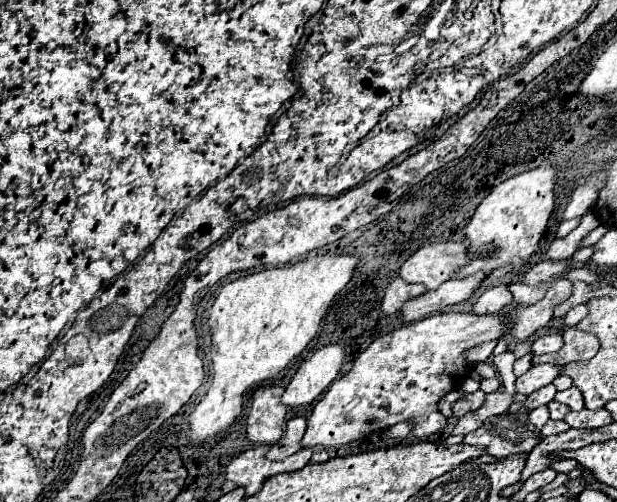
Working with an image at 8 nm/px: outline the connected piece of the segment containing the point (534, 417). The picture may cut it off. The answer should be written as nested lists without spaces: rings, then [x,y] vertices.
[[[542,405],[538,409],[532,409],[530,415],[528,415],[528,419],[530,419],[530,423],[536,425],[536,431],[540,431],[544,427],[544,423],[550,419],[550,411],[548,411],[546,405]]]

